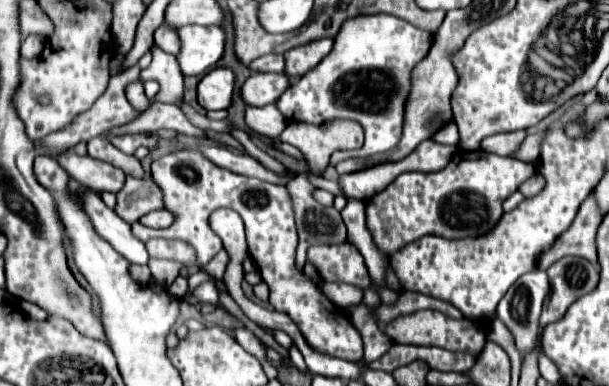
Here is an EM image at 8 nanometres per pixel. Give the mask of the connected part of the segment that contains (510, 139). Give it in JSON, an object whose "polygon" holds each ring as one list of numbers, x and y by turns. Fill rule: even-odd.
{"polygon":[[508,132,508,134,494,134,482,140,482,150,486,152,494,152,500,156,508,156,518,148,518,142,522,142,522,138,526,136,526,132]]}

